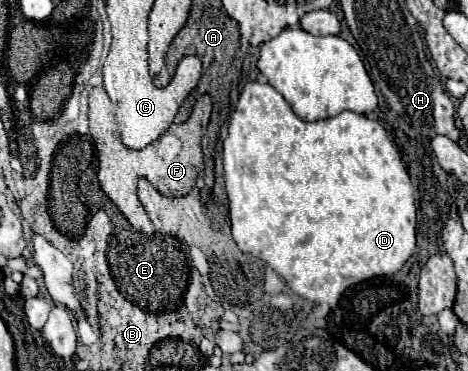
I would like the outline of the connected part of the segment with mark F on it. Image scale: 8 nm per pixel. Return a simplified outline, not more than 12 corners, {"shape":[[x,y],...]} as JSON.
{"shape":[[105,89],[89,91],[99,185],[141,233],[155,227],[137,196],[147,177],[187,195],[203,171],[212,102],[141,150],[121,143]]}

